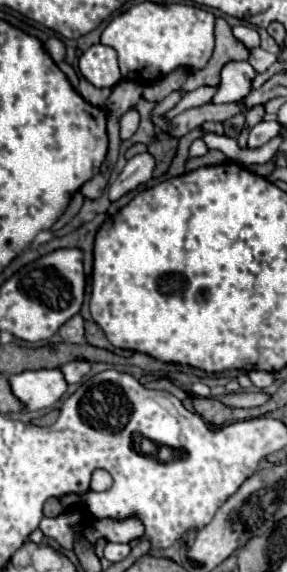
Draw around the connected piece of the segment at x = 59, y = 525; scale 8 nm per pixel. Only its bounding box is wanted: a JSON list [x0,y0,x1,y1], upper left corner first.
[40,507,144,549]

